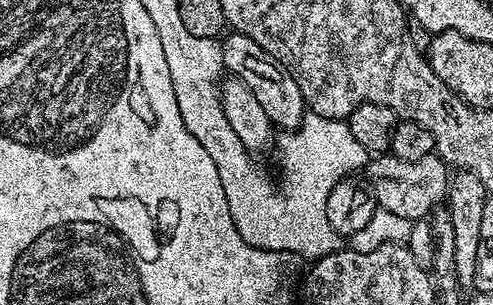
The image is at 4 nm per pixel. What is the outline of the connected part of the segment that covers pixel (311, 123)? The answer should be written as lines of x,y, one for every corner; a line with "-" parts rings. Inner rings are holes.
307,115
298,129
283,135
285,137
279,141
283,189
278,189
265,174
255,170
252,154
241,139
231,137
233,128
227,129
223,121
191,121
191,125
195,125
195,133
211,133
211,137
203,137
203,141
207,141
207,151
213,155
213,163
221,175
229,215
233,215
233,223
245,243
256,245
258,249
288,249
310,259
325,257
340,248
339,233
329,227
325,187
330,186
333,179
352,174
349,172
353,169
362,170
369,161
369,154
357,143
346,120

